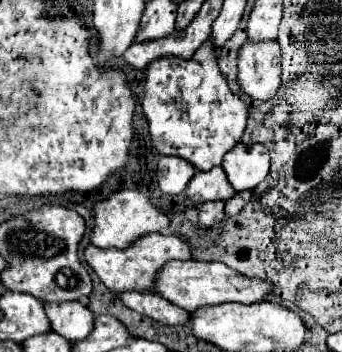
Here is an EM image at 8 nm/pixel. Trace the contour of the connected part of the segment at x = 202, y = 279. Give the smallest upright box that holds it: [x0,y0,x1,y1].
[157,261,273,313]

